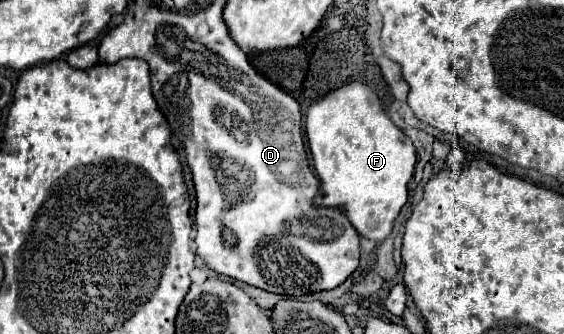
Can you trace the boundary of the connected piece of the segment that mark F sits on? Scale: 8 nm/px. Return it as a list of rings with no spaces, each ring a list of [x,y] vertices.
[[[360,80],[342,84],[340,88],[330,90],[324,98],[312,102],[304,114],[304,124],[312,162],[320,178],[322,206],[344,210],[360,236],[376,242],[386,240],[392,234],[396,216],[408,200],[408,182],[416,164],[416,150],[412,140],[388,118],[376,92]]]

